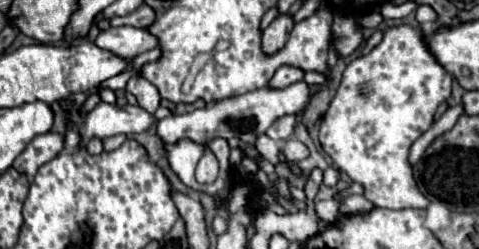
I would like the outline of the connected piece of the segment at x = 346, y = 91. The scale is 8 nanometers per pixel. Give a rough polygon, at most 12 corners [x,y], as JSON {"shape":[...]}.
{"shape":[[419,26],[349,62],[323,152],[379,208],[427,208],[407,156],[451,96]]}

